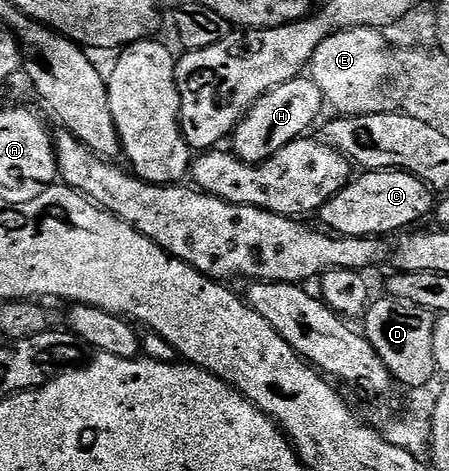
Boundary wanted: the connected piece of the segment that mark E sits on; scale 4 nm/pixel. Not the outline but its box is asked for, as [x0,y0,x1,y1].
[311,27,396,116]

